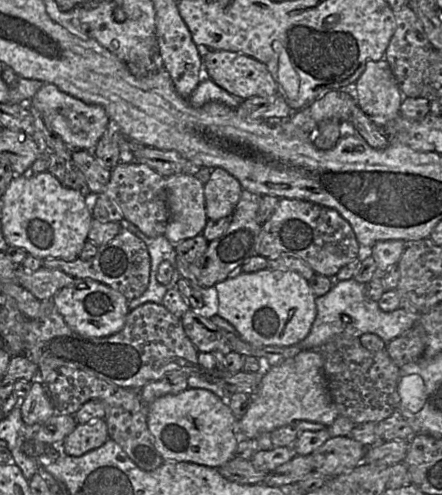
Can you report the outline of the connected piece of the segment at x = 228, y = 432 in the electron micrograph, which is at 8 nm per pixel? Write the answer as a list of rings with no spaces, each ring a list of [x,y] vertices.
[[[188,388],[178,394],[167,394],[157,398],[147,407],[147,426],[153,436],[154,446],[164,461],[191,462],[219,468],[234,457],[241,439],[240,422],[228,405],[213,392]]]

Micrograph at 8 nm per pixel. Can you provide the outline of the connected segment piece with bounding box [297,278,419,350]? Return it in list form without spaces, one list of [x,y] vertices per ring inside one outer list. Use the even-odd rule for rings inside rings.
[[[353,278],[344,281],[334,281],[329,292],[323,296],[316,297],[315,304],[316,318],[312,328],[307,337],[297,344],[301,350],[318,349],[332,336],[341,333],[344,336],[359,336],[365,333],[373,333],[387,344],[394,338],[402,336],[411,330],[417,323],[419,315],[399,308],[391,312],[382,311],[378,302],[371,300],[367,296],[366,284],[359,283]],[[343,315],[350,317],[351,321],[348,325],[344,324]]]

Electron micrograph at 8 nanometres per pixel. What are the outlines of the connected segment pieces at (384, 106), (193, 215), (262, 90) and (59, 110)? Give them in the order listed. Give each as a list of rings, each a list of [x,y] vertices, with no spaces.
[[[368,61],[355,83],[357,104],[372,120],[388,120],[399,115],[403,94],[389,63]]]
[[[194,174],[166,177],[170,218],[164,236],[174,245],[201,235],[208,217],[205,209],[204,184]]]
[[[208,51],[204,56],[204,78],[208,77],[228,93],[244,100],[277,94],[277,85],[267,66],[238,52]]]
[[[44,84],[32,97],[32,99],[25,104],[29,104],[31,107],[39,111],[45,123],[50,126],[51,129],[59,135],[71,149],[81,149],[94,152],[96,144],[107,131],[108,124],[110,122],[110,118],[106,110],[102,106],[87,104],[82,100],[61,91],[54,84]]]

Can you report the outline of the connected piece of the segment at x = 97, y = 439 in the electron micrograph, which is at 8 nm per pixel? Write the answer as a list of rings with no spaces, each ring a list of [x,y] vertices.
[[[91,420],[77,424],[63,439],[63,451],[68,456],[79,457],[102,446],[109,438],[106,422]]]

